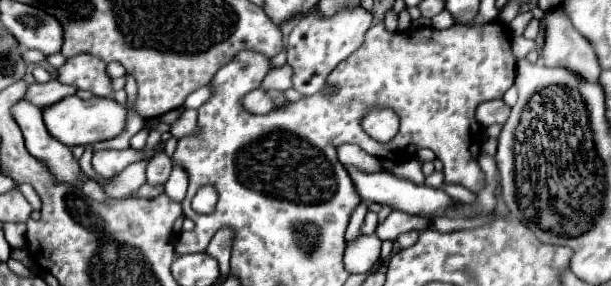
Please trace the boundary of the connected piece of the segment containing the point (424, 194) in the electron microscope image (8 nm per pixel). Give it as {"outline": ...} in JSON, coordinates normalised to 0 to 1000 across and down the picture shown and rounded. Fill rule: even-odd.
{"outline":[[[568,587],[571,615],[578,622],[578,643],[588,671],[588,685],[601,706],[620,706],[620,713],[637,713],[646,734],[666,741],[666,748],[679,748],[679,755],[699,755],[709,762],[712,748],[728,748],[728,727],[735,727],[735,713],[741,713],[741,699],[715,657],[702,657],[702,650],[682,650],[669,629],[656,629],[646,608],[637,601],[614,601],[614,608],[594,608],[584,601],[581,587]]]}

